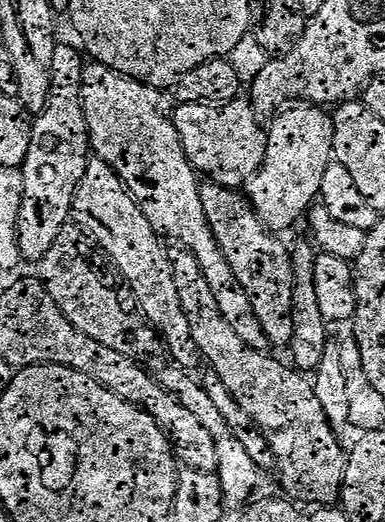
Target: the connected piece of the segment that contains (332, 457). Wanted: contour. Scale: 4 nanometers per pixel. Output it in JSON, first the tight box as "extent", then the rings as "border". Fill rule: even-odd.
{"extent":[190,293,348,505],"border":[[[204,293],[201,299],[190,303],[190,307],[194,315],[196,310],[195,318],[198,321],[193,322],[192,332],[201,356],[239,405],[250,413],[250,417],[264,431],[276,458],[280,483],[288,490],[287,498],[301,504],[312,503],[304,505],[339,504],[348,464],[346,447],[336,440],[337,432],[328,423],[322,404],[315,396],[313,384],[287,362],[279,363],[271,359],[268,353],[246,345],[242,337],[238,337],[238,333],[226,325],[216,298],[211,293]]]}

